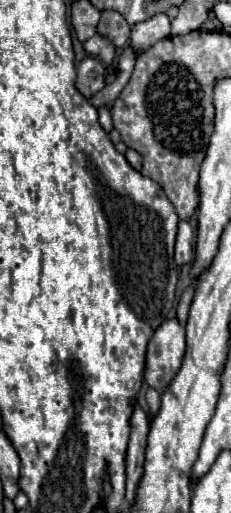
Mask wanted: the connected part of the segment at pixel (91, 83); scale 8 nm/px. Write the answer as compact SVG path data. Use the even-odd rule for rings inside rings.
M86 56L80 66L78 66L78 78L76 78L76 88L82 96L88 100L104 88L104 66L100 64L98 58Z

